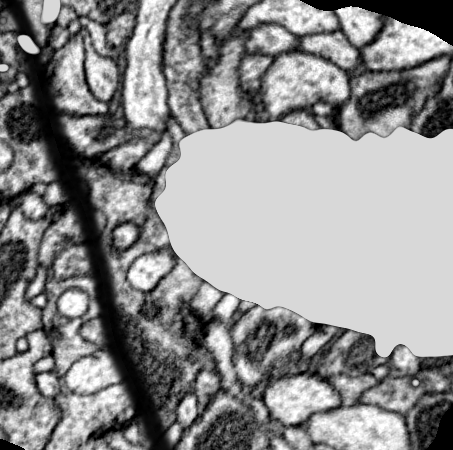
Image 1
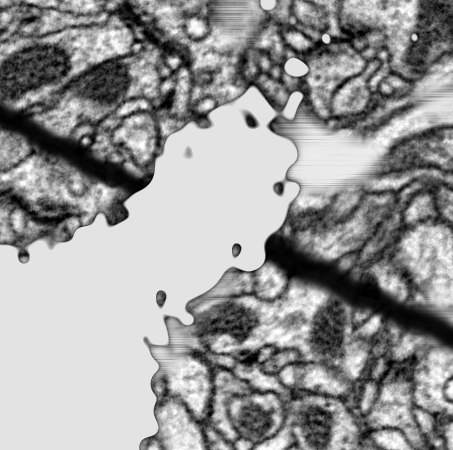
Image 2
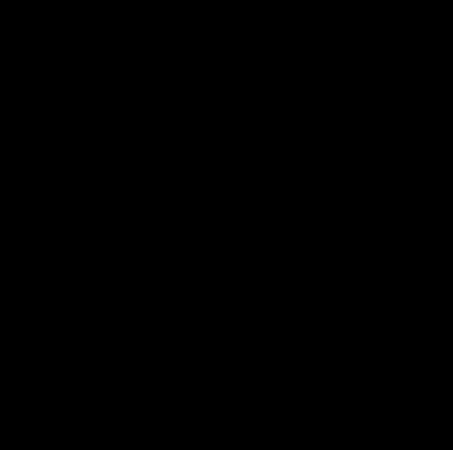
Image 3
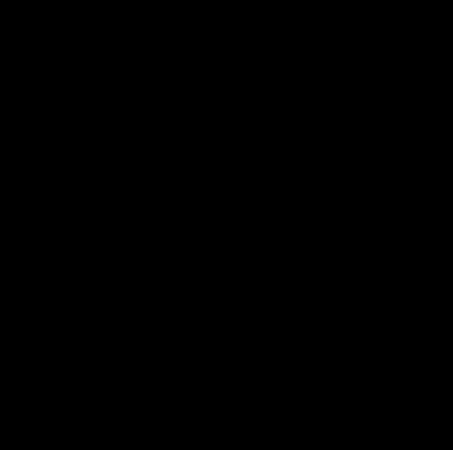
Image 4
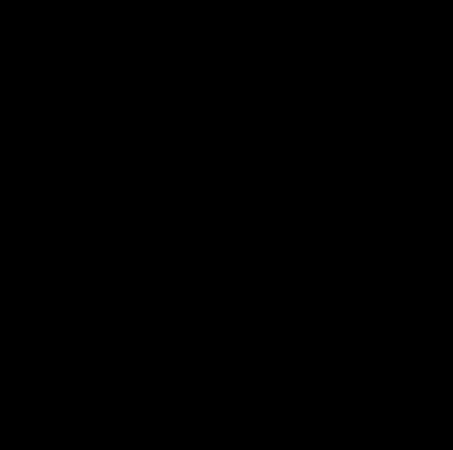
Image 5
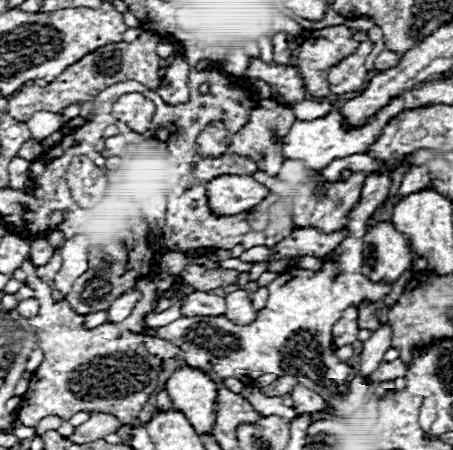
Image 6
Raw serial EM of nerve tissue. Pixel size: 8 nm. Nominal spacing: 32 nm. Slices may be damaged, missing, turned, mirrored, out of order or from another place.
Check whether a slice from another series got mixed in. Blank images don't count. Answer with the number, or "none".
none

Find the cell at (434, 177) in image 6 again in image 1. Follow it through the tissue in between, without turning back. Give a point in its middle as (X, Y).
(274, 40)

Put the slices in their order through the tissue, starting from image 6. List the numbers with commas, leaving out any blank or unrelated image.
6, 2, 1

